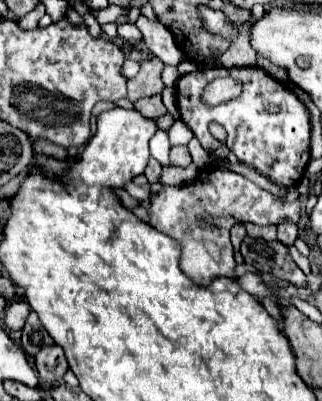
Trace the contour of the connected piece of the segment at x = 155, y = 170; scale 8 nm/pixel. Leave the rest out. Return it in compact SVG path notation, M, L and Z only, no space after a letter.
M150 158L148 166L146 166L146 172L144 172L150 184L156 184L156 182L158 182L158 176L160 176L160 170L162 170L160 162L158 162L158 160L154 160L154 158Z

